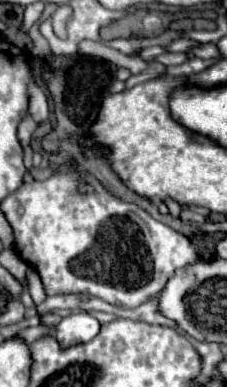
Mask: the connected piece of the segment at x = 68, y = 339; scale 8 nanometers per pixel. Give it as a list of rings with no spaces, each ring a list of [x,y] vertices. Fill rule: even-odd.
[[[74,312],[62,318],[62,322],[56,326],[54,336],[60,342],[60,346],[76,346],[90,342],[98,332],[100,322],[94,316],[90,316],[88,312]]]

